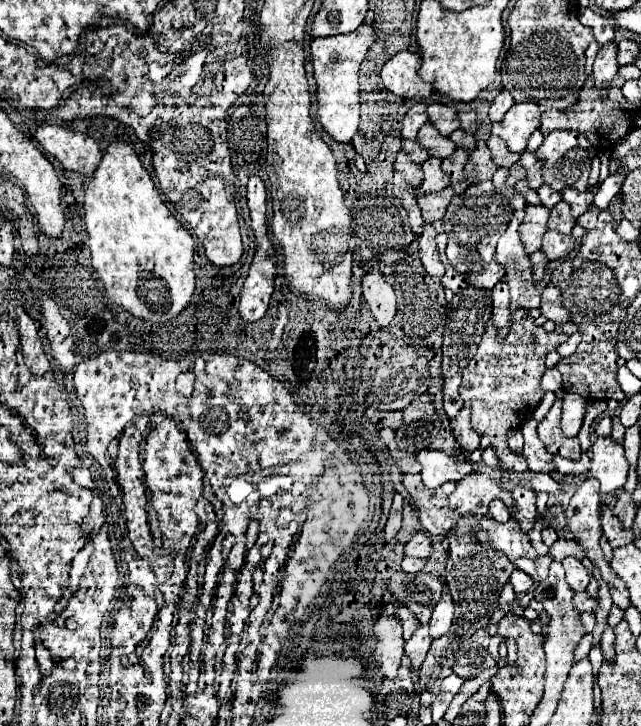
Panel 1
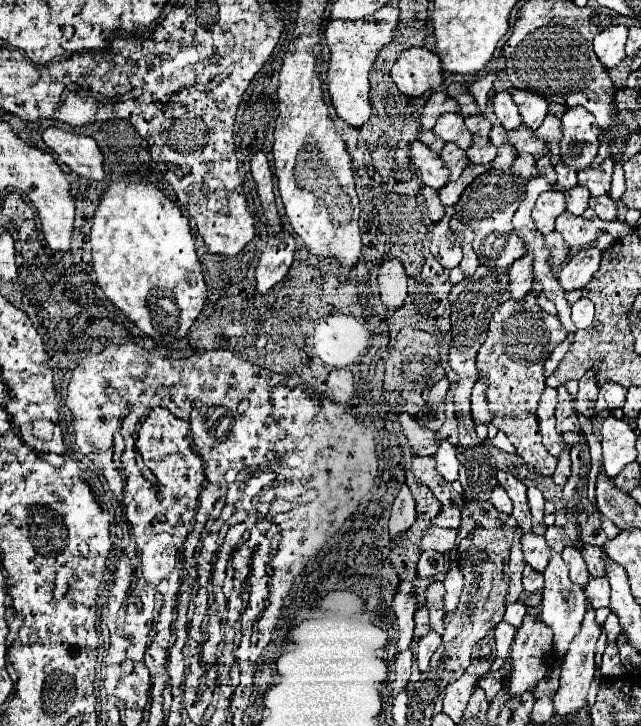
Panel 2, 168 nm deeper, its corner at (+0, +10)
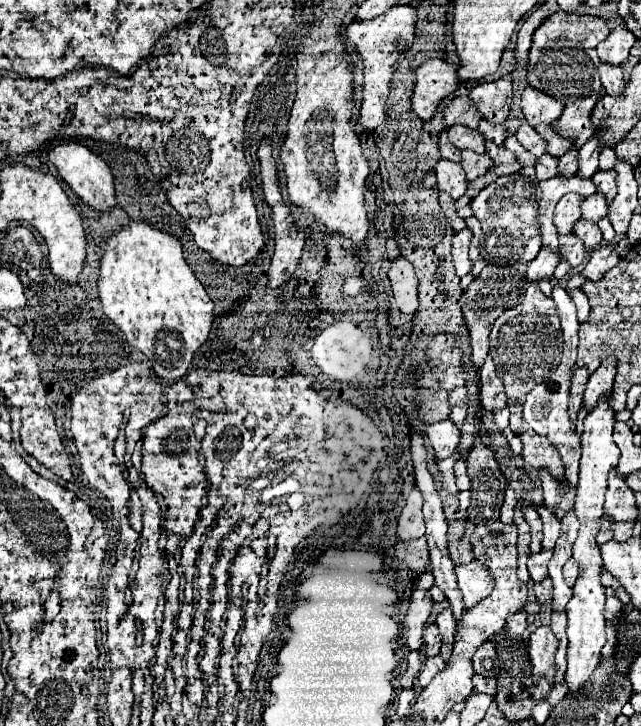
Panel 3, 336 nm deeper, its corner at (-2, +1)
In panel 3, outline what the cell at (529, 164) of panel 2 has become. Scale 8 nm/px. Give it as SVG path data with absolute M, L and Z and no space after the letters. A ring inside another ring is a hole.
M544 154L538 158L536 162L536 178L538 180L548 180L548 178L554 178L558 172L556 172L556 162L558 158L550 156L550 154Z

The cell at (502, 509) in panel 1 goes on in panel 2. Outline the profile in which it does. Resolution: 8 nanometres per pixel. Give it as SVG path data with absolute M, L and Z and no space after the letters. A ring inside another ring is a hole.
M496 487L494 491L492 491L492 505L498 509L498 511L502 511L502 513L512 513L512 501L510 501L510 497L508 497L508 493L502 489L502 487Z

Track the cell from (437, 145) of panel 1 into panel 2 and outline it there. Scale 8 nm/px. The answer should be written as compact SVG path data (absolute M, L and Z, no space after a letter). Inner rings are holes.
M458 113L440 115L436 121L436 127L434 127L434 133L448 143L450 141L456 143L460 149L468 149L472 145L472 133L464 125L464 117Z

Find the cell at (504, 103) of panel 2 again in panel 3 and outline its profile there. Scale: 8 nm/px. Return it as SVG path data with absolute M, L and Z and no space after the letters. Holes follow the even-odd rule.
M522 120L522 124L518 126L516 138L518 138L518 142L520 142L528 152L532 152L534 156L542 156L542 154L544 154L546 140L544 140L534 128L530 128L530 124L528 124L526 120Z

